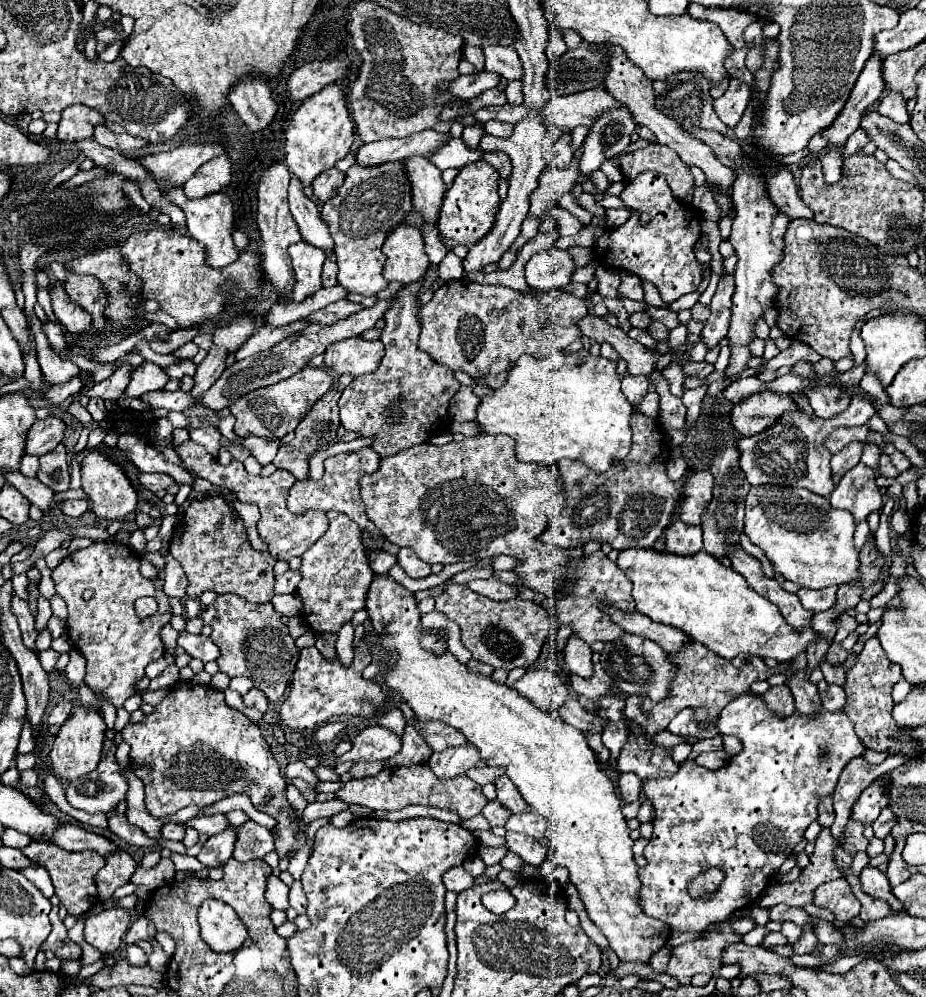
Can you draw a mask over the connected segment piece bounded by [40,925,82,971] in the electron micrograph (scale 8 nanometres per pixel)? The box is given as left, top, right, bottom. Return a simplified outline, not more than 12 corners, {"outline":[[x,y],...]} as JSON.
{"outline":[[52,925],[42,951],[52,951],[52,971],[82,955],[66,937],[66,927]]}

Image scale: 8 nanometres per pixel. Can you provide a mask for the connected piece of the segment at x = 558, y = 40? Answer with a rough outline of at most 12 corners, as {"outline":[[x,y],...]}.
{"outline":[[558,31],[550,33],[548,53],[550,61],[562,57],[566,49]]}

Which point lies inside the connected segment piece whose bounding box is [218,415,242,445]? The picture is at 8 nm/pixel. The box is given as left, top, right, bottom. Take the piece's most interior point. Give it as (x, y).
(226, 424)

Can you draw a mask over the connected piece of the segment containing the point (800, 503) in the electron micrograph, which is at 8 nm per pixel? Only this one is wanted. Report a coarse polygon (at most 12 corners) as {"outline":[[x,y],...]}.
{"outline":[[758,487],[744,533],[808,589],[860,581],[854,517]]}

